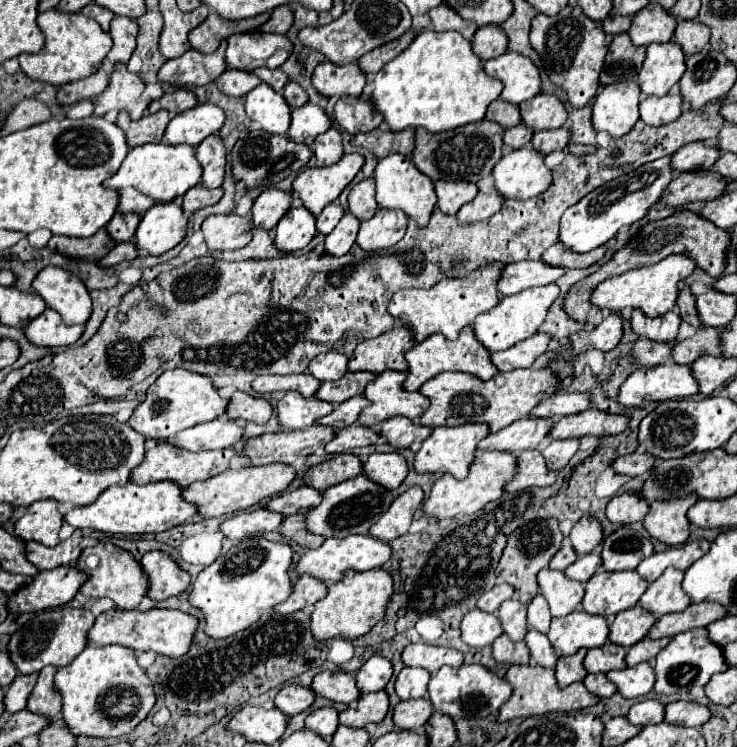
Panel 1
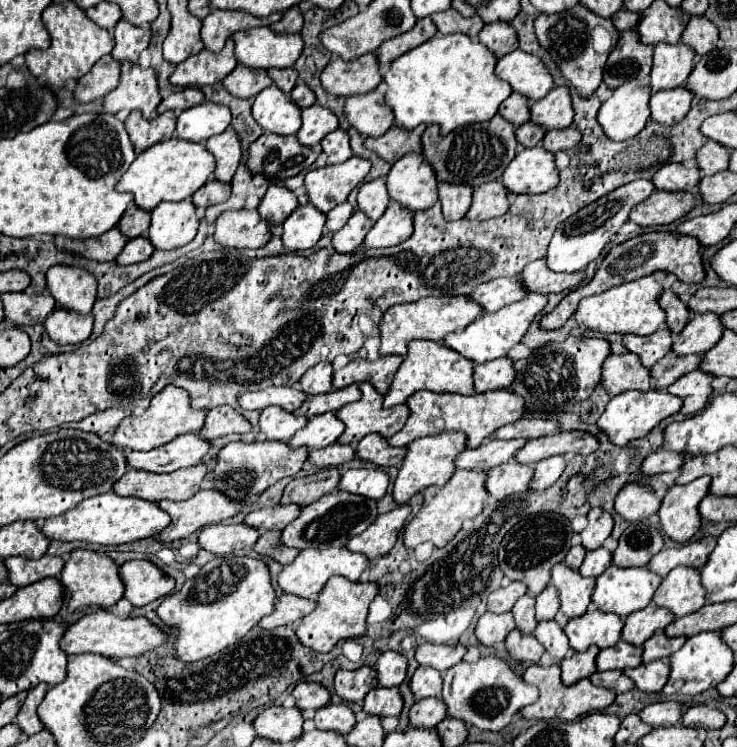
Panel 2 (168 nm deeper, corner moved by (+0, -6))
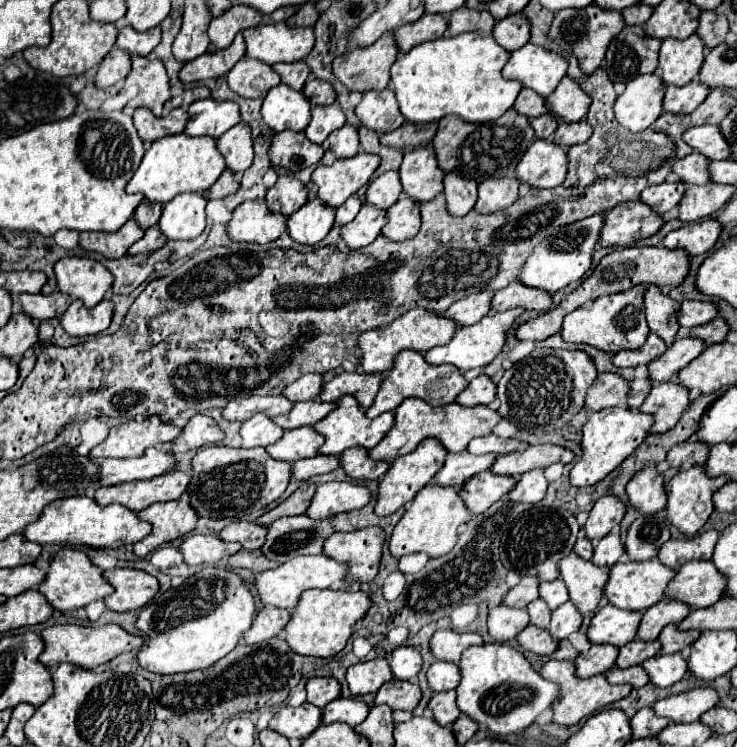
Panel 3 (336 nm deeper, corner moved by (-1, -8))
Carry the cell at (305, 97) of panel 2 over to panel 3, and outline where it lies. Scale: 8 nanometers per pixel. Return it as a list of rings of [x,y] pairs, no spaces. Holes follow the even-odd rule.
[[[309,79],[303,87],[303,95],[309,99],[309,103],[315,105],[329,105],[335,103],[335,91],[329,83],[319,79]]]

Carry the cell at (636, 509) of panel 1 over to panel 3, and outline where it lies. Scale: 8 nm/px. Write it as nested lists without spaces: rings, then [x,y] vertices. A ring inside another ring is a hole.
[[[655,465],[641,469],[641,473],[627,483],[627,497],[629,505],[641,515],[655,515],[665,509],[667,497],[663,489],[663,477],[657,473]]]

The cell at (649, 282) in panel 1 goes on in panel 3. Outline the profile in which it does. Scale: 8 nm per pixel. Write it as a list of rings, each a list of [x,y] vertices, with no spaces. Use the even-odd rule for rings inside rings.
[[[637,285],[629,291],[621,291],[585,303],[583,307],[575,309],[563,319],[561,337],[569,343],[587,343],[609,353],[641,347],[645,343],[645,337],[649,337],[649,325],[645,321],[645,303],[643,303],[645,289],[647,285]]]

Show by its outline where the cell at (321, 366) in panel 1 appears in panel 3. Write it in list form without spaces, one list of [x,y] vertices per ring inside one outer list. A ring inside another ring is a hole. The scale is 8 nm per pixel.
[[[309,373],[305,377],[299,377],[297,381],[293,381],[291,385],[287,385],[283,389],[283,395],[287,399],[291,399],[293,403],[297,401],[309,401],[309,399],[317,399],[319,393],[323,389],[323,379],[317,377],[317,373]]]

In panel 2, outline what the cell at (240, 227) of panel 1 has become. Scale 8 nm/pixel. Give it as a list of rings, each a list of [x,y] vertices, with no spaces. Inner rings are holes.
[[[256,209],[226,211],[216,219],[214,239],[222,247],[264,247],[272,239],[272,225],[268,225]]]

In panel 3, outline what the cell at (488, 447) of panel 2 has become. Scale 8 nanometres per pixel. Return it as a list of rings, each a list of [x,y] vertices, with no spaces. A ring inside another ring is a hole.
[[[469,451],[465,453],[447,453],[443,469],[433,477],[435,485],[451,485],[455,489],[461,489],[469,477],[489,471],[497,455],[487,453],[487,455],[471,455]]]

